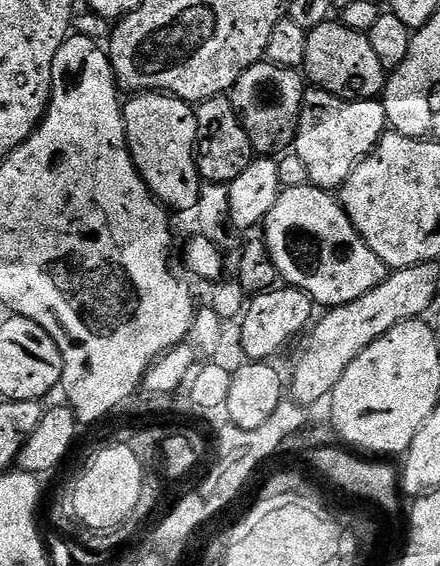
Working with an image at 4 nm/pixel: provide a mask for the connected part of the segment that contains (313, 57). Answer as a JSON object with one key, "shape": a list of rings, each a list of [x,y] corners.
{"shape":[[[326,21],[309,31],[303,71],[316,90],[326,91],[340,99],[377,99],[384,92],[387,82],[387,72],[383,65],[379,65],[375,49],[371,49],[368,34],[347,29],[340,21]]]}

